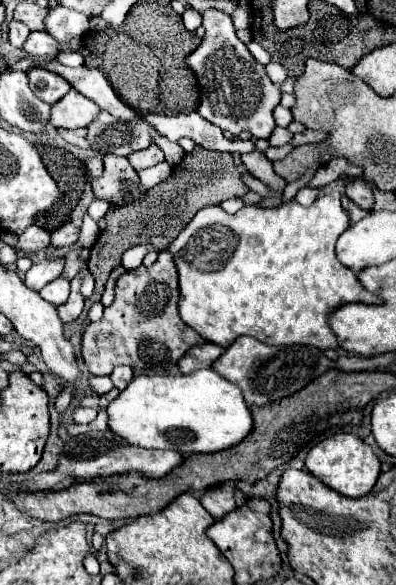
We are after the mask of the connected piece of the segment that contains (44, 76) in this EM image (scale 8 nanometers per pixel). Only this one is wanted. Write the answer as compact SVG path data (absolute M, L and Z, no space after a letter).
M44 67L28 69L28 77L30 77L30 89L34 91L34 95L48 105L60 101L72 87L64 77L52 73Z

